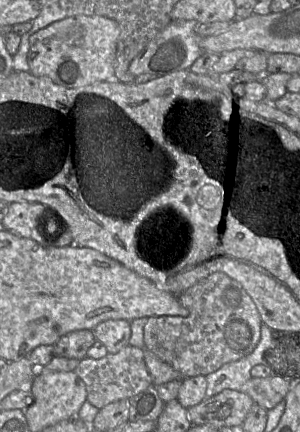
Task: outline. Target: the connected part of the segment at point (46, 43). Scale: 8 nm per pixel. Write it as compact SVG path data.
M67 16L29 39L28 65L34 76L47 77L66 88L80 88L114 79L119 24L104 16Z

